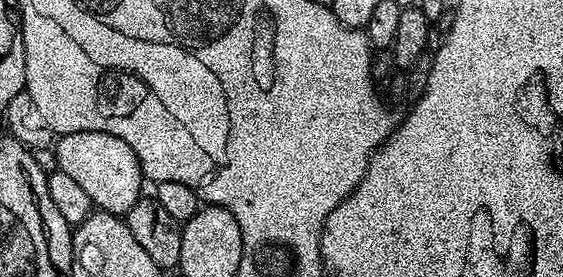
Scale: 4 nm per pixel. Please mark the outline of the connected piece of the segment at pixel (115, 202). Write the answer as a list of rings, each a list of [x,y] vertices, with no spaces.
[[[72,131],[63,133],[54,148],[55,167],[69,175],[82,190],[86,191],[89,203],[99,211],[123,217],[141,199],[144,175],[134,150],[105,131]]]

